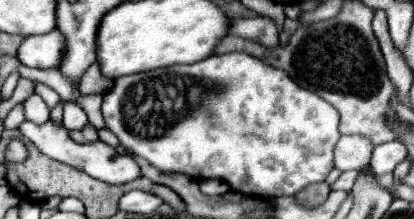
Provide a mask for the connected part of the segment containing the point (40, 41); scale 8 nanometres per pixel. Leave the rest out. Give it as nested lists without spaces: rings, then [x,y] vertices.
[[[58,30],[40,36],[28,36],[20,44],[16,56],[24,66],[30,68],[56,68],[64,52],[64,38]]]

